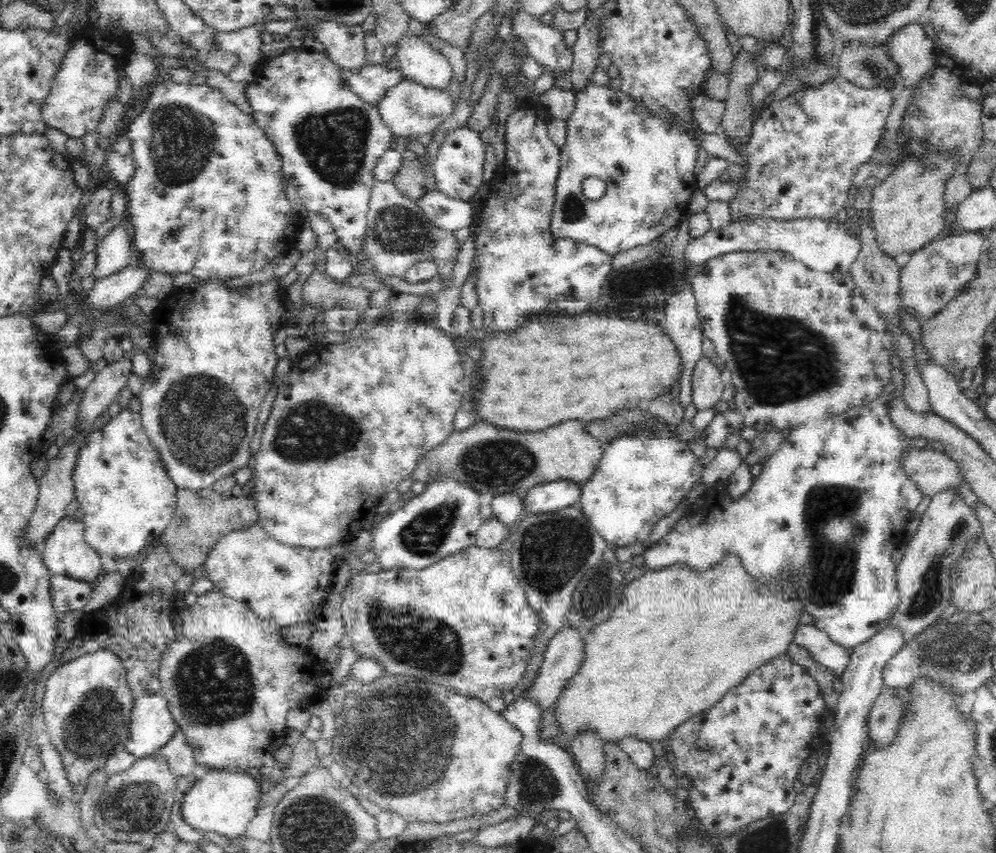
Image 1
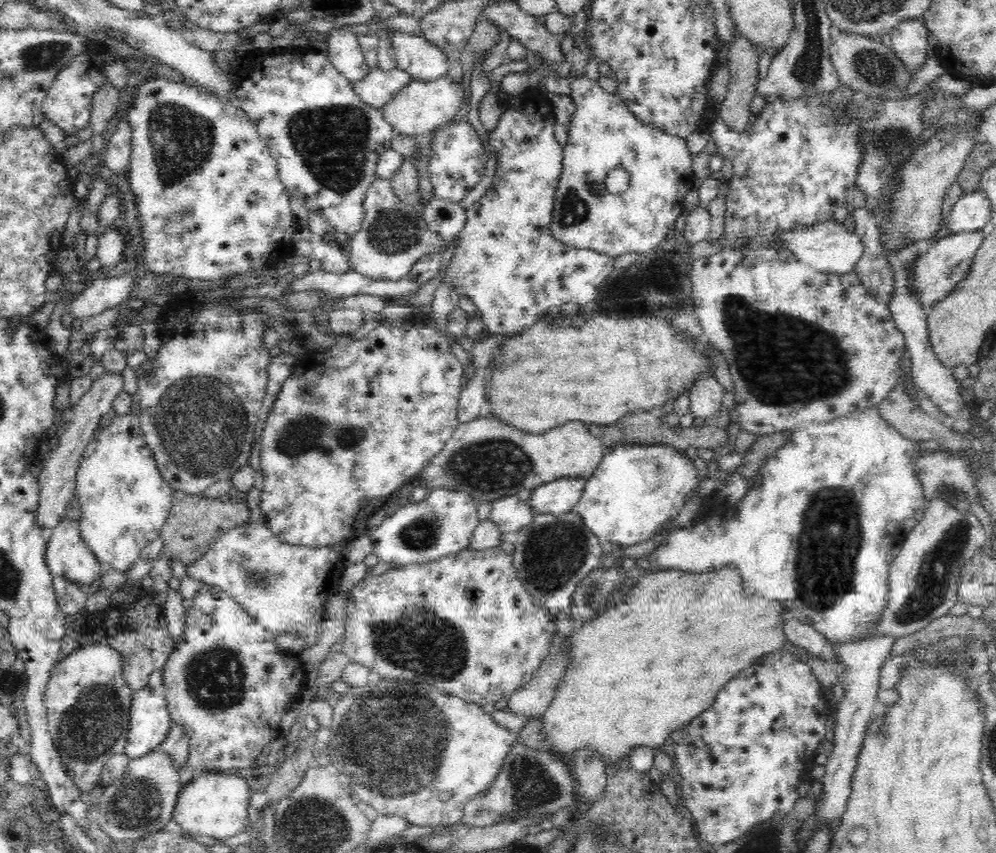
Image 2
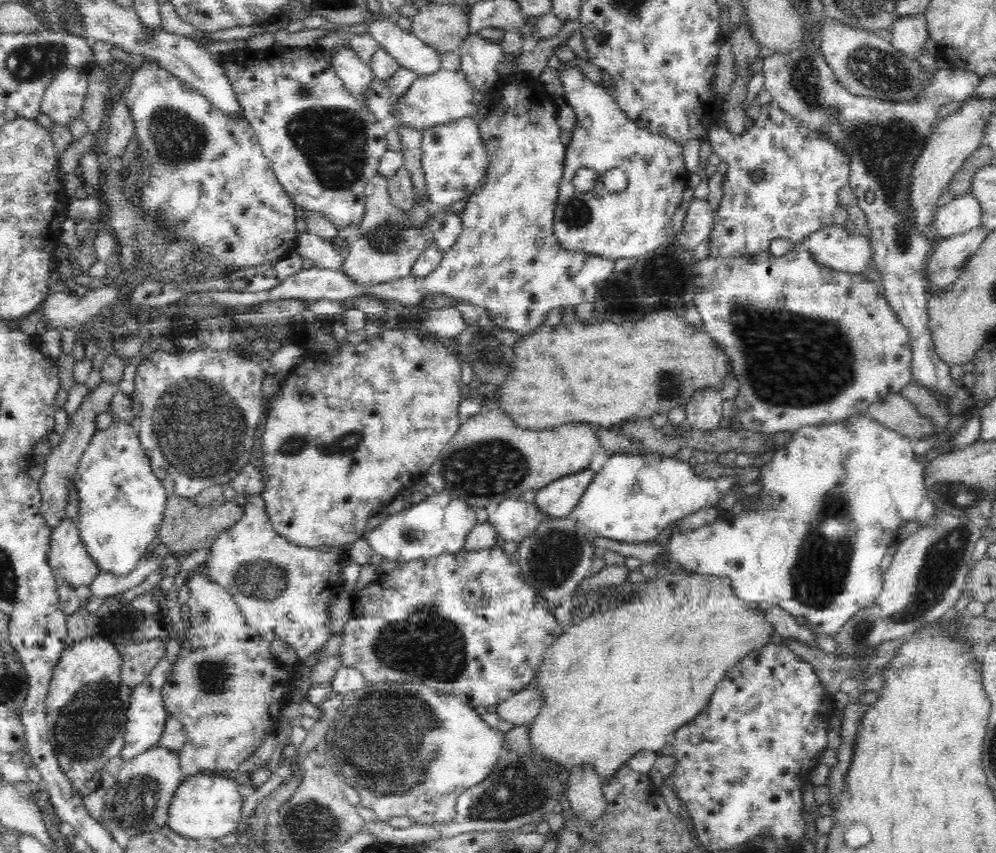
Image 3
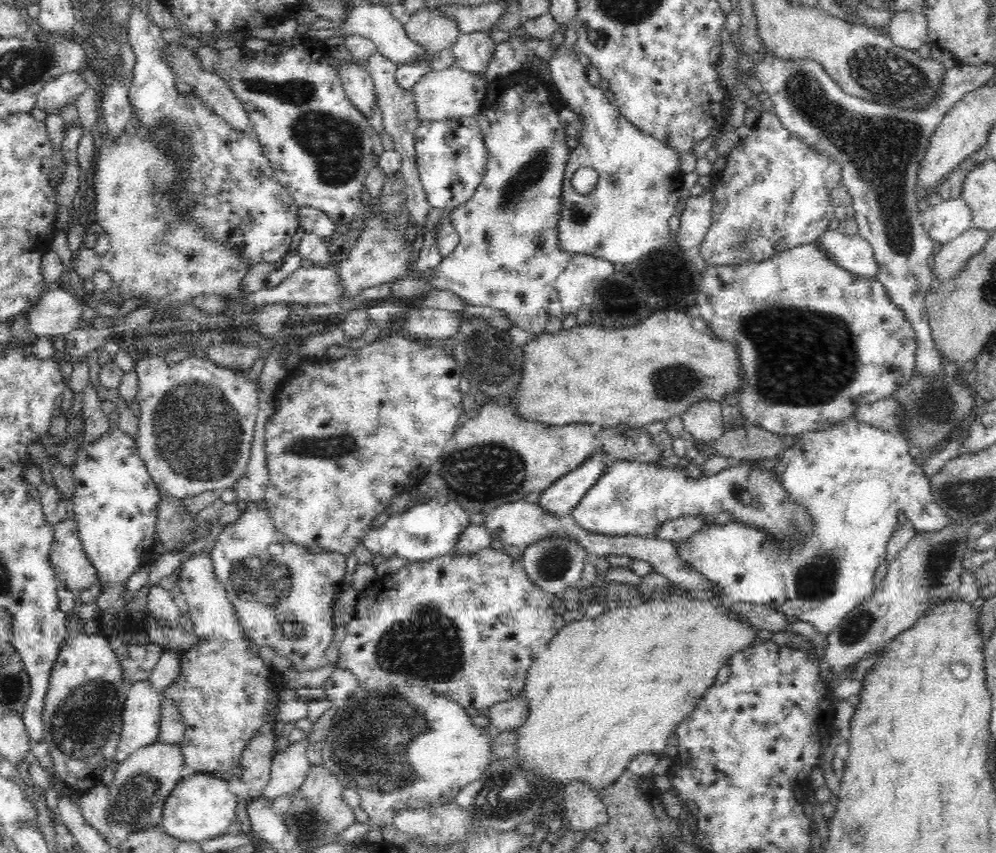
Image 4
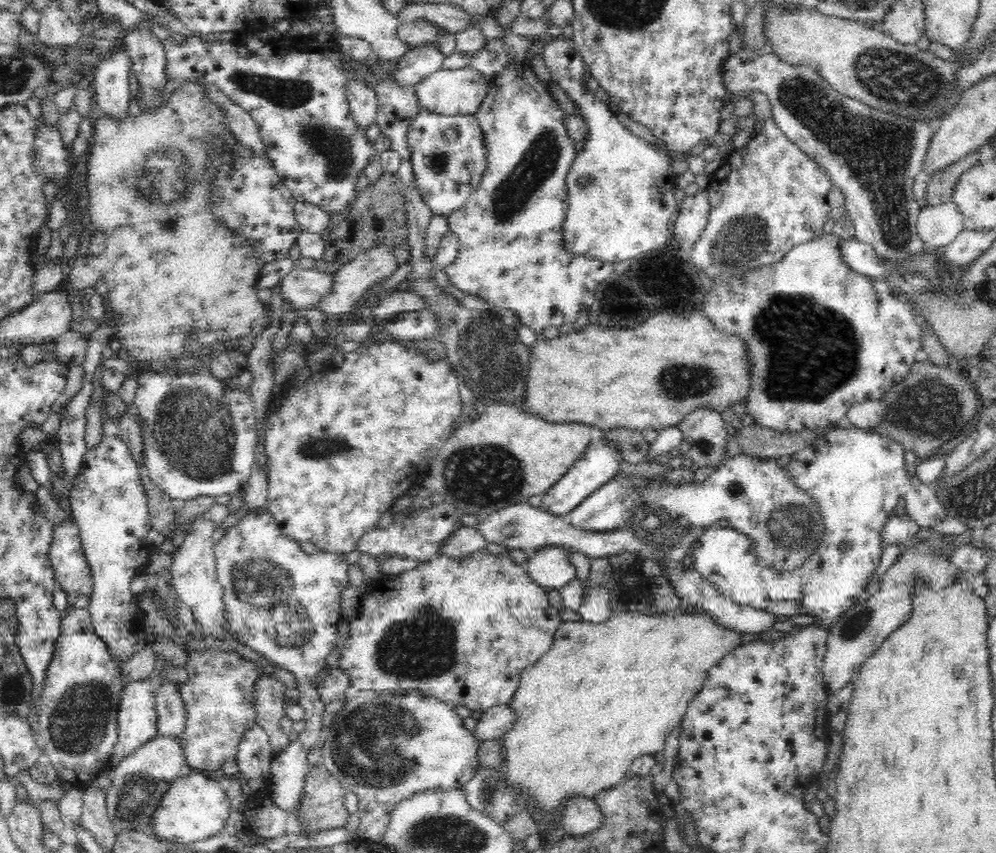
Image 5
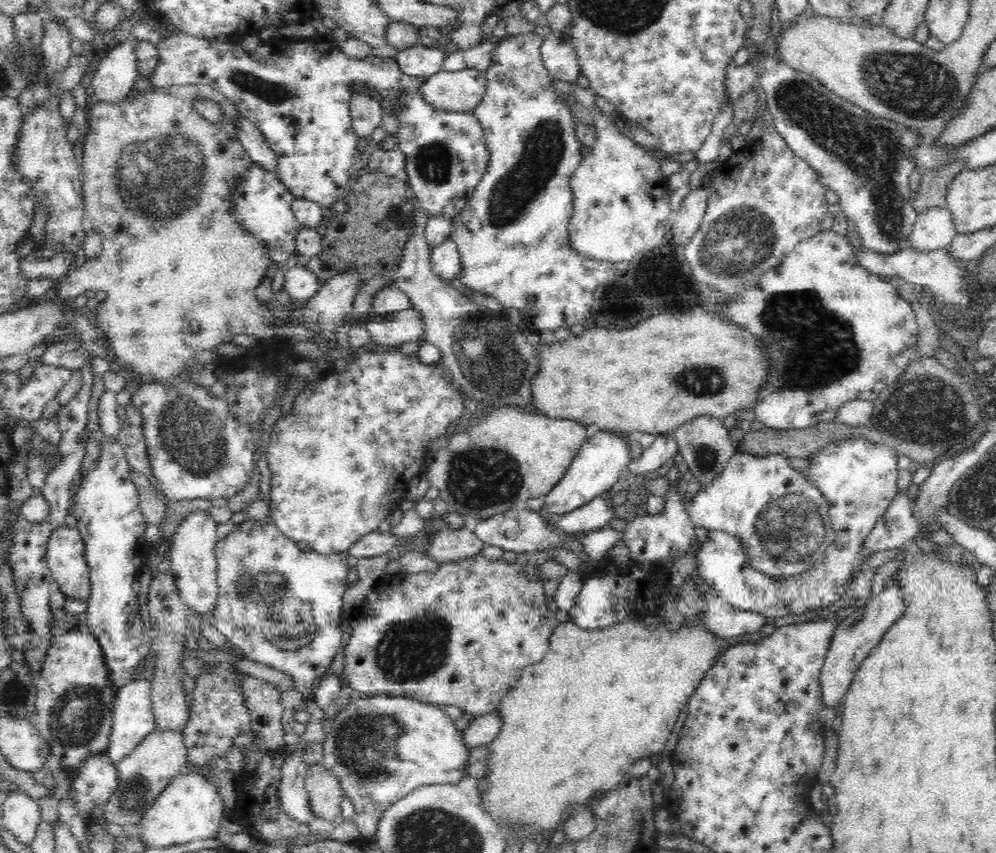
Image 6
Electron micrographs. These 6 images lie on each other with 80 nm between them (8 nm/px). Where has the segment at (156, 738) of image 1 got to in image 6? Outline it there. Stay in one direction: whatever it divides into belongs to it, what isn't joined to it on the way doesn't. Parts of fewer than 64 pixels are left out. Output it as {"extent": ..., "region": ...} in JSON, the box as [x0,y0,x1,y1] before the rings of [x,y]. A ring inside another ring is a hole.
{"extent":[106,678,157,764],"region":[[[134,678],[120,686],[112,712],[112,742],[106,750],[107,757],[114,764],[127,757],[148,734],[157,729],[152,708],[152,683],[147,678]]]}

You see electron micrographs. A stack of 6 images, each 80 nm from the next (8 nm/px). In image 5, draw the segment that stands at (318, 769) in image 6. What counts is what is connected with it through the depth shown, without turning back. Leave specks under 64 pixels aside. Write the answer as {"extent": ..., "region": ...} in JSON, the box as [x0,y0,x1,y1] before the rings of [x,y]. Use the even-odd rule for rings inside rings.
{"extent":[292,764,349,837],"region":[[[323,764],[314,765],[305,781],[303,795],[299,802],[300,806],[296,808],[295,813],[292,813],[296,815],[300,826],[302,826],[302,836],[318,837],[324,831],[346,827],[349,813],[344,806],[344,795],[347,792],[342,783],[338,782]]]}

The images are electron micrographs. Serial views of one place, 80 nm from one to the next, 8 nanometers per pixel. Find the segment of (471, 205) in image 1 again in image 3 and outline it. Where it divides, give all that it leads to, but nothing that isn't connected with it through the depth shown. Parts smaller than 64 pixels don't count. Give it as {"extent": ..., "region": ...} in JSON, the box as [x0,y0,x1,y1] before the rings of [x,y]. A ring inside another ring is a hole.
{"extent":[428,205,462,252],"region":[[[430,205],[432,218],[428,224],[429,237],[442,250],[446,252],[458,240],[462,226],[460,212],[452,212],[445,206]]]}

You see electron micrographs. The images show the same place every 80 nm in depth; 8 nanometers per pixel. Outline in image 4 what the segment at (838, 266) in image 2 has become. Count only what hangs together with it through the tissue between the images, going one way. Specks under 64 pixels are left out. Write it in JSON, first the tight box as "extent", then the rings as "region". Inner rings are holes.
{"extent":[816,230,877,278],"region":[[[825,230],[816,240],[817,246],[836,266],[858,278],[876,278],[877,264],[869,241],[860,236]]]}

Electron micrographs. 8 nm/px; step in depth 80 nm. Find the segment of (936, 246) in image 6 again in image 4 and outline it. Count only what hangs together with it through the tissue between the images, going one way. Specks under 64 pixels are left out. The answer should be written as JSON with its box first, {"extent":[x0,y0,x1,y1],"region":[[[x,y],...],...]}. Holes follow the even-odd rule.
{"extent":[921,196,975,244],"region":[[[962,196],[927,206],[921,216],[930,238],[941,244],[975,226],[972,207]]]}

